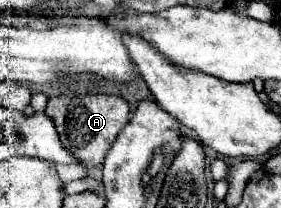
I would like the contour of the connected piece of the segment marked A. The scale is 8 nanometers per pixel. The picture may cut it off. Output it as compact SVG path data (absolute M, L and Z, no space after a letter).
M80 94L80 96L58 96L50 98L46 106L46 114L54 120L60 140L76 158L80 158L86 166L102 164L106 152L116 140L118 132L128 124L130 106L122 96L114 94Z

